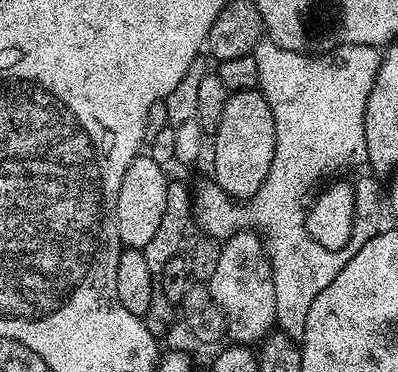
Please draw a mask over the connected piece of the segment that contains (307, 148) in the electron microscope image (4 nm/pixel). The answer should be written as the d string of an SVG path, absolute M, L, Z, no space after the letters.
M263 40L259 42L253 51L253 57L257 60L258 89L265 96L275 121L275 151L273 152L273 164L269 168L269 176L265 176L265 184L261 184L261 188L246 204L240 205L243 207L236 212L235 218L239 221L238 225L240 227L254 228L260 235L265 236L267 257L271 260L271 271L275 281L275 321L282 333L296 340L302 339L305 332L305 316L309 316L309 308L313 304L313 300L317 300L317 296L333 280L333 276L337 272L341 272L341 268L345 268L345 264L349 264L349 260L355 255L355 246L351 246L351 250L343 250L343 253L339 254L319 254L319 246L311 246L311 242L307 242L307 234L303 234L303 210L299 210L299 202L303 202L303 194L307 194L307 190L311 190L311 186L307 186L307 182L315 182L315 178L323 178L323 174L339 174L339 170L347 170L347 174L351 174L351 178L355 178L355 186L359 186L359 191L362 192L359 203L359 243L364 246L374 234L380 233L381 230L381 225L379 226L379 204L374 200L375 196L371 193L371 190L368 190L371 185L376 185L377 179L371 172L369 156L365 148L365 104L369 100L369 92L373 88L375 77L379 71L381 54L374 46L343 44L338 48L340 50L336 52L335 58L315 58L316 56L308 56L306 53L300 53L297 50L281 48L276 42Z

